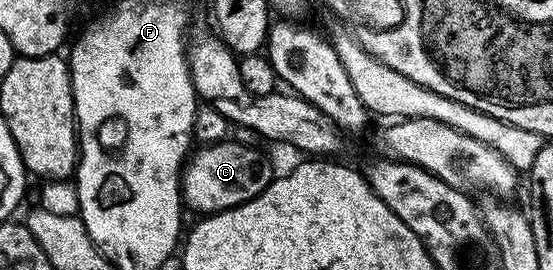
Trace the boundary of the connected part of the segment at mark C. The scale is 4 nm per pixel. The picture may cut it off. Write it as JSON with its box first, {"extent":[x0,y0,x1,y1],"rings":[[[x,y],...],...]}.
{"extent":[182,138,274,214],"rings":[[[225,138],[221,144],[212,144],[201,152],[193,151],[182,173],[183,203],[197,214],[211,214],[227,208],[237,208],[250,198],[262,194],[262,190],[266,190],[266,186],[272,183],[274,171],[272,172],[271,166],[264,161],[263,154],[255,152],[252,146],[248,142],[237,142],[231,138]]]}

